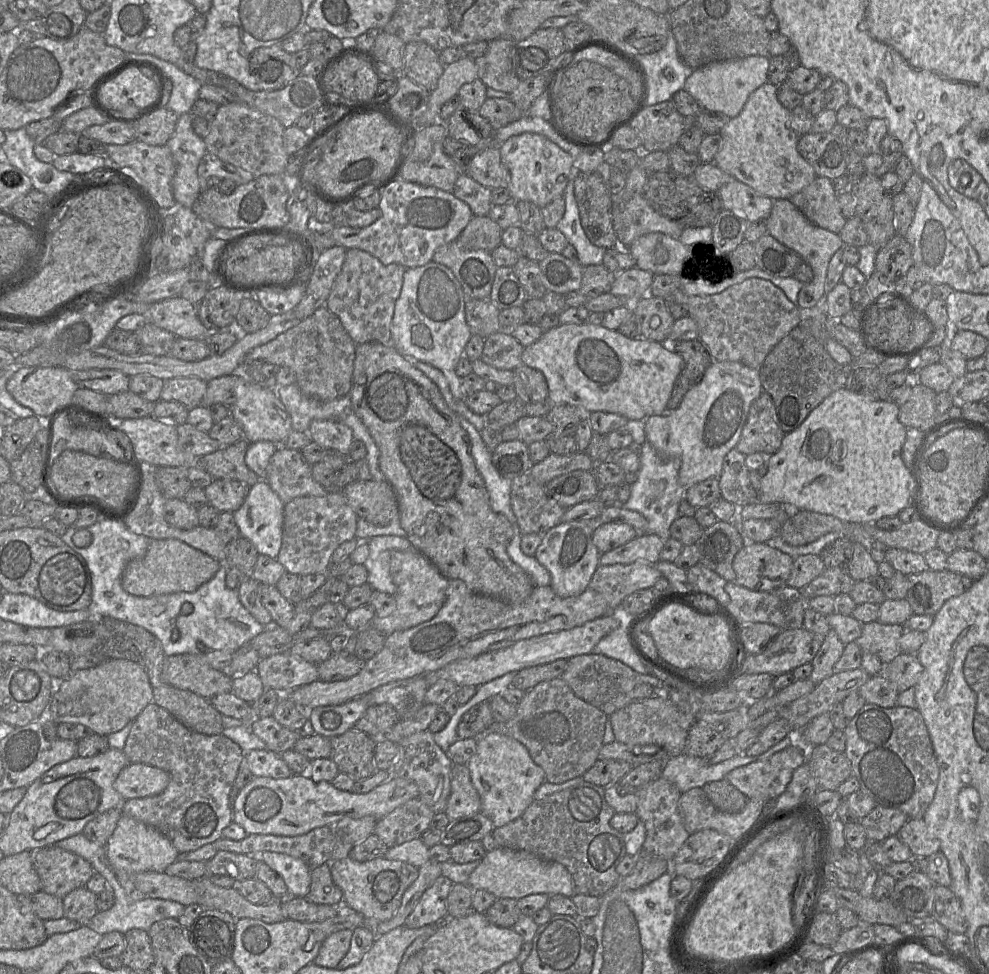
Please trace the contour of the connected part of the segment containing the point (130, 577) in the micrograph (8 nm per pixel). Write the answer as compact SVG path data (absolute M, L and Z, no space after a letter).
M177 539L152 540L144 556L128 563L122 575L123 589L134 596L193 592L208 582L221 562Z

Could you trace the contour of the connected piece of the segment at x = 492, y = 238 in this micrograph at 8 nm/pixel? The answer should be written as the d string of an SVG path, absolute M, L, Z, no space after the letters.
M474 215L456 242L465 249L492 252L502 244L503 229L488 215Z

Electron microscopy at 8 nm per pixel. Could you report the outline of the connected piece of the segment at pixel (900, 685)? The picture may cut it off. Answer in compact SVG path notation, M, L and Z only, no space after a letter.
M900 653L884 666L883 674L899 693L914 687L923 671L916 654Z

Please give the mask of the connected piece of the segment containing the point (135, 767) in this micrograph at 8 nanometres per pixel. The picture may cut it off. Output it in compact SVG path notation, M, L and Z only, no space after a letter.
M130 763L118 774L113 786L124 800L128 800L158 795L169 782L169 773L160 768Z

